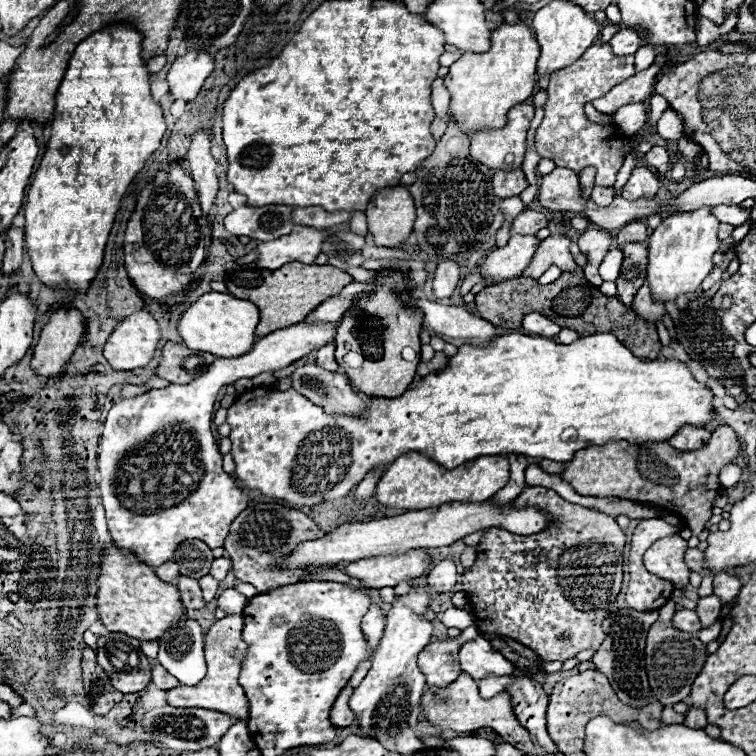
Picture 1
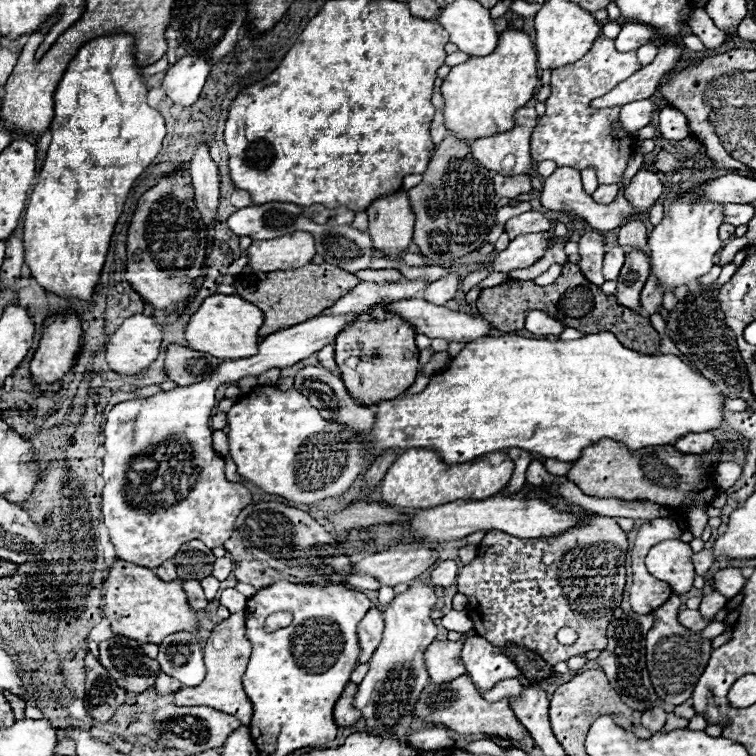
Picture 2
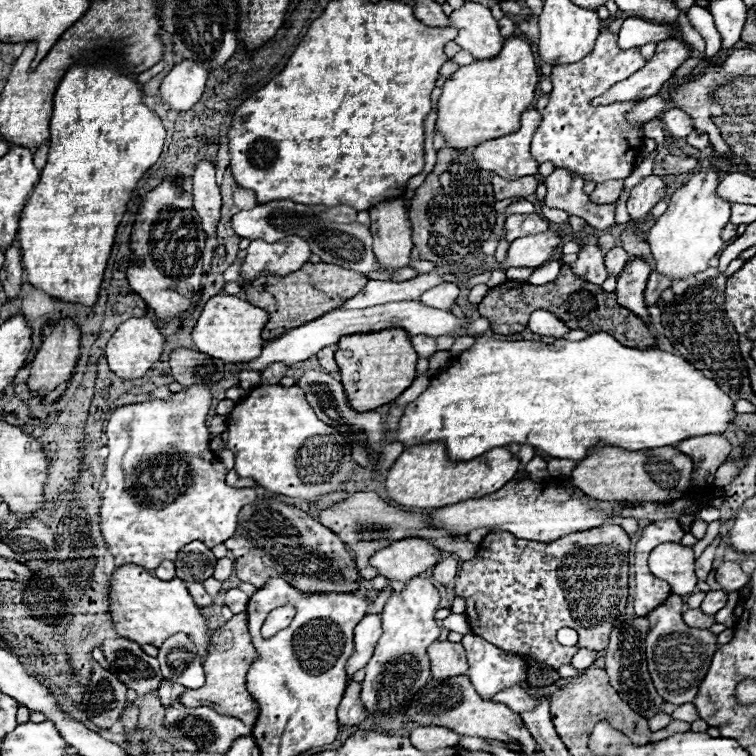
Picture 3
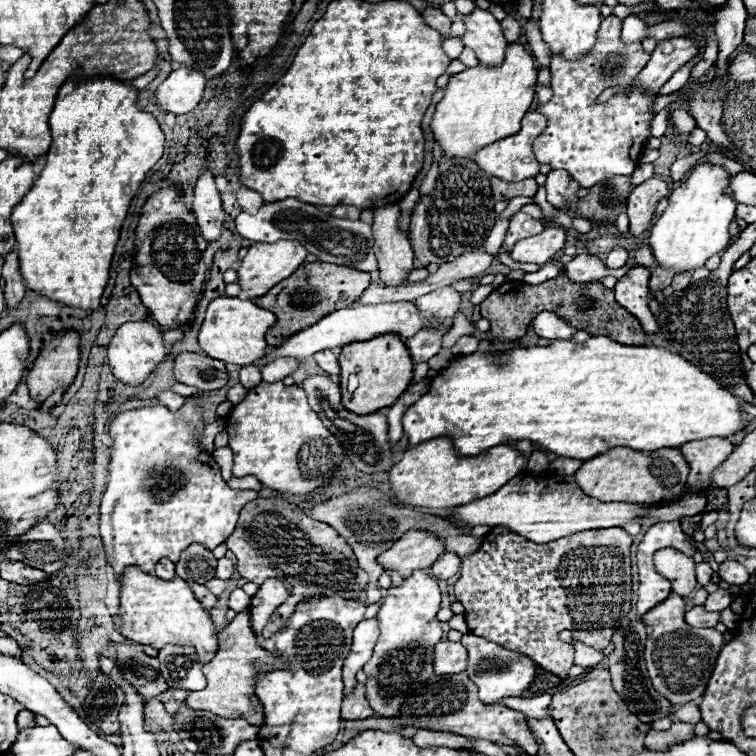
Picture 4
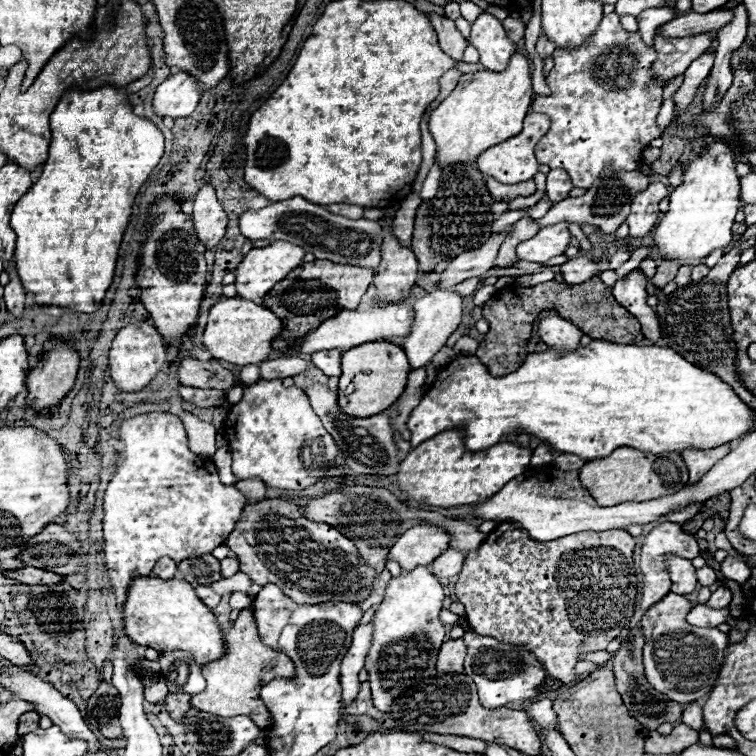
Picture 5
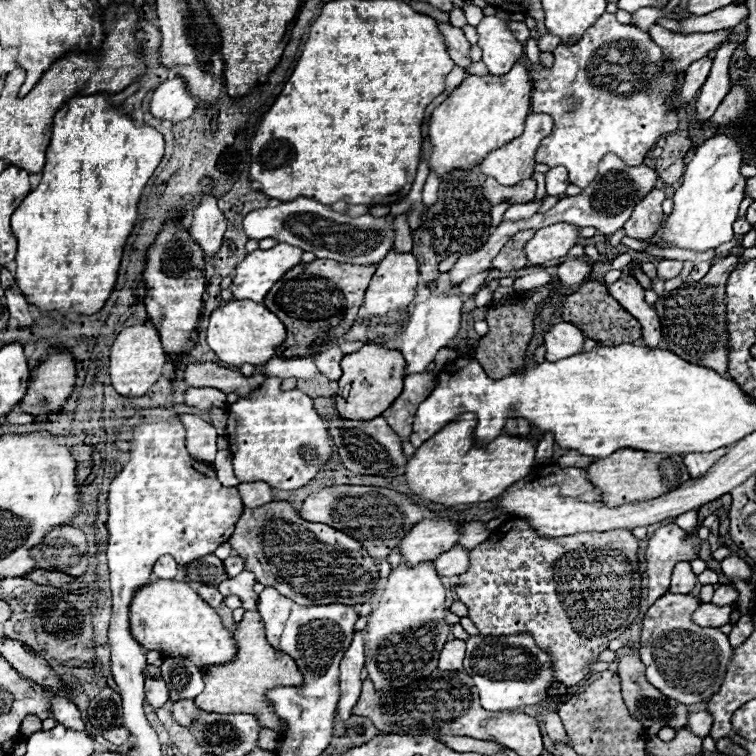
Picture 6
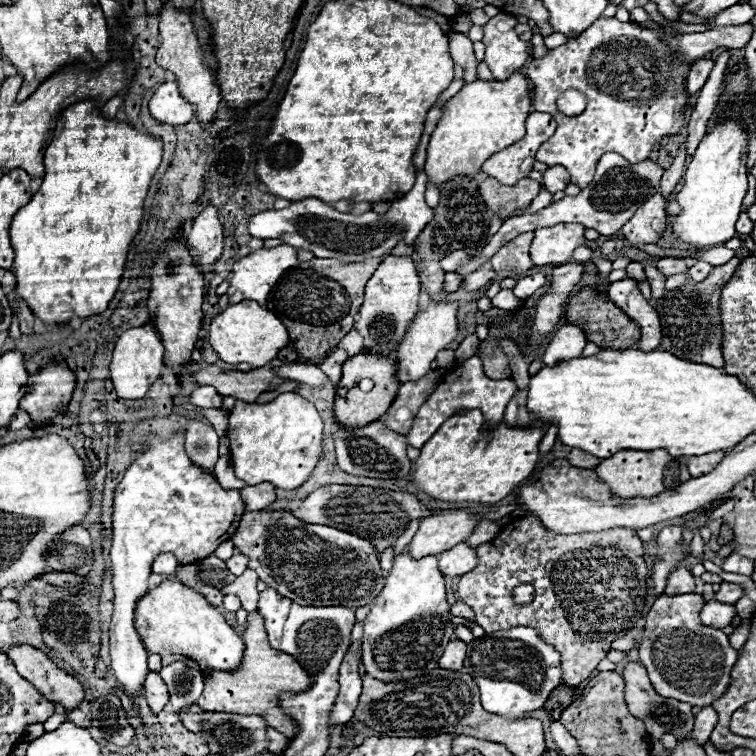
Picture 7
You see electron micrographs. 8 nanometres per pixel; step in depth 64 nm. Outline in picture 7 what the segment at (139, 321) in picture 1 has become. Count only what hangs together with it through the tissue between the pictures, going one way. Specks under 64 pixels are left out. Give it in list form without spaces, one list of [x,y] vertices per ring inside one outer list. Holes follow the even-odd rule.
[[[146,324],[140,328],[130,328],[116,342],[112,362],[110,362],[110,380],[120,398],[140,400],[144,398],[148,388],[162,376],[162,366],[164,366],[164,346],[154,326]]]

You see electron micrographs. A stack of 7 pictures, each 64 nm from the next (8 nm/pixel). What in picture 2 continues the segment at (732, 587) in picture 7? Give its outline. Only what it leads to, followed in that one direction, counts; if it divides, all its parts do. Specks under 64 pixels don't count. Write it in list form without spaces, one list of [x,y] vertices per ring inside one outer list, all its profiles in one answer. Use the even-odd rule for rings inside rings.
[[[710,592],[710,594],[706,594],[706,596],[702,596],[702,604],[700,604],[700,614],[704,614],[704,618],[708,618],[708,620],[712,620],[724,606],[726,606],[726,598],[722,596],[722,594],[718,594],[718,592]]]

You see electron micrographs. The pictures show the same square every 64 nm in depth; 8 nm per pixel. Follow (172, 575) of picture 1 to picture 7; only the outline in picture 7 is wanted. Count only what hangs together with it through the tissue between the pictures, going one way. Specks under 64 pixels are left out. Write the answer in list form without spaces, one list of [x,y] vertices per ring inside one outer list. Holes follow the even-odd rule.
[[[158,554],[154,564],[152,564],[152,572],[156,574],[174,574],[178,566],[178,560],[174,554]]]

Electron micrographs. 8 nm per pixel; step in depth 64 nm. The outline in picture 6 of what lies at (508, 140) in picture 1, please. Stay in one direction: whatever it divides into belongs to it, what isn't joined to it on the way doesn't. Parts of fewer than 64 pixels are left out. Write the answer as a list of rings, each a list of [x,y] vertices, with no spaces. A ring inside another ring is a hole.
[[[528,114],[526,130],[520,138],[490,152],[480,164],[480,172],[496,178],[502,186],[514,186],[534,172],[534,154],[542,138],[552,132],[554,120],[548,114]]]

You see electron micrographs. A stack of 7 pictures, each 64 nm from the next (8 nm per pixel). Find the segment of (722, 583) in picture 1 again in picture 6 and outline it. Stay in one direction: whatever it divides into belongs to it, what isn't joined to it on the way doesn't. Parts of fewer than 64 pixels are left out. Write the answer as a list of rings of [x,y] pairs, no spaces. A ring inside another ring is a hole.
[[[736,554],[724,558],[724,560],[720,562],[720,568],[722,568],[722,572],[724,572],[726,576],[740,576],[740,578],[750,578],[750,576],[752,576],[750,564],[748,564],[746,560],[742,560],[740,556],[736,556]]]

